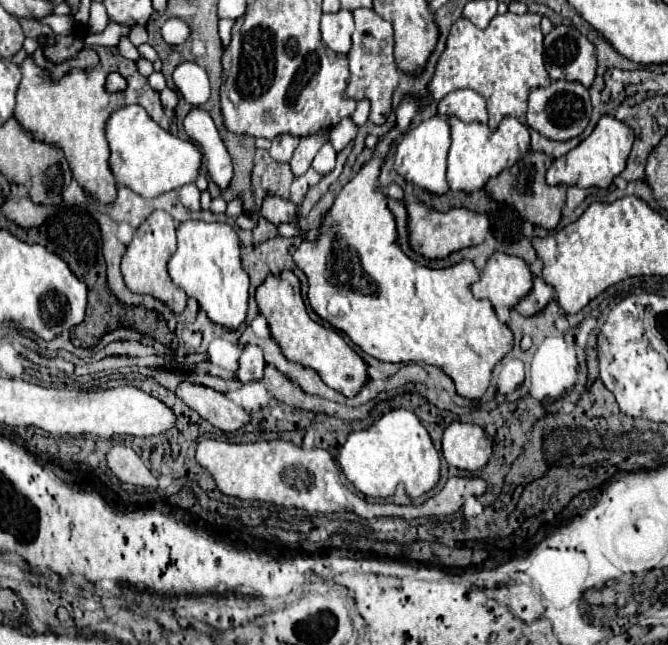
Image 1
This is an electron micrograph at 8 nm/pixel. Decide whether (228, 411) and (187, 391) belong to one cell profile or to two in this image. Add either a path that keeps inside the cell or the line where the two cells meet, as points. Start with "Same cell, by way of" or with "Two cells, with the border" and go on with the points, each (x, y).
Same cell, by way of (208, 399)

